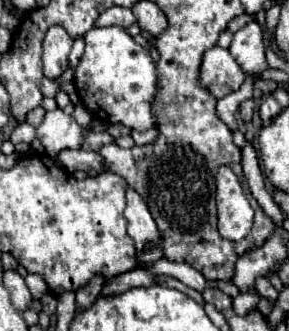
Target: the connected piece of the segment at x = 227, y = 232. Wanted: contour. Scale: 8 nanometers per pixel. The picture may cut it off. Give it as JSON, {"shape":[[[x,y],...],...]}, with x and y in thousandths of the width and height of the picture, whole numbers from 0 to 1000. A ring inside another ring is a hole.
{"shape":[[[765,502],[744,538],[754,701],[785,725],[841,725],[875,683],[875,628],[796,505]]]}

